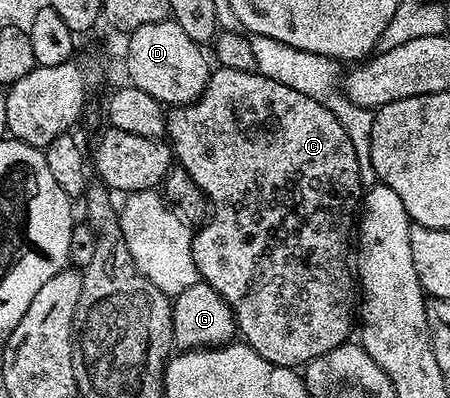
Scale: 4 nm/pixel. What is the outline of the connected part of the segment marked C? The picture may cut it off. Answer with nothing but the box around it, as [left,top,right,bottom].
[166,66,364,369]

